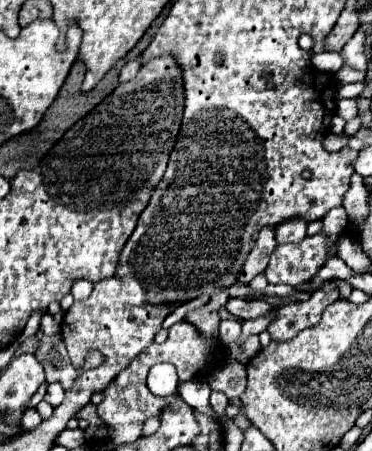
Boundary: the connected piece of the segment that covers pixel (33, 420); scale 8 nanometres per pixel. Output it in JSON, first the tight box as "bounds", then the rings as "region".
{"bounds":[21,408,42,429],"region":[[[36,408],[27,409],[21,419],[21,425],[25,429],[37,427],[42,422],[42,418],[38,414]]]}

